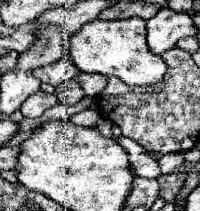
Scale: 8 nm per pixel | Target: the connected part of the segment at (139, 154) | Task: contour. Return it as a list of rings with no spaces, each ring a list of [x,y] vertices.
[[[120,137],[118,143],[126,149],[126,153],[128,153],[128,157],[130,157],[132,171],[134,171],[136,175],[140,175],[140,177],[152,177],[152,179],[156,179],[156,177],[160,175],[160,167],[158,167],[158,163],[156,163],[156,159],[152,159],[138,143],[134,143],[134,141],[128,139],[128,137]]]

